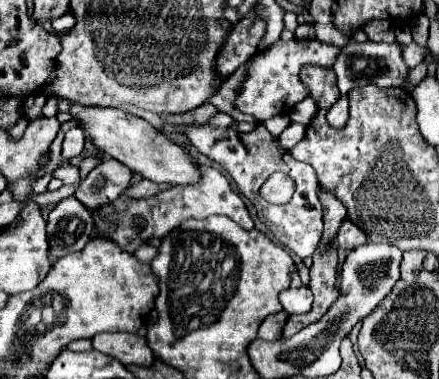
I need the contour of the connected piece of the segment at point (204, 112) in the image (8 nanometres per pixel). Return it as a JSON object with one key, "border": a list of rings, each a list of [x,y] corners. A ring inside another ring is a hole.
{"border":[[[204,103],[204,105],[200,105],[196,111],[190,111],[188,115],[180,115],[180,117],[176,117],[176,121],[178,123],[196,123],[196,125],[200,125],[200,123],[206,123],[212,115],[216,113],[216,107],[212,105],[212,103]]]}

